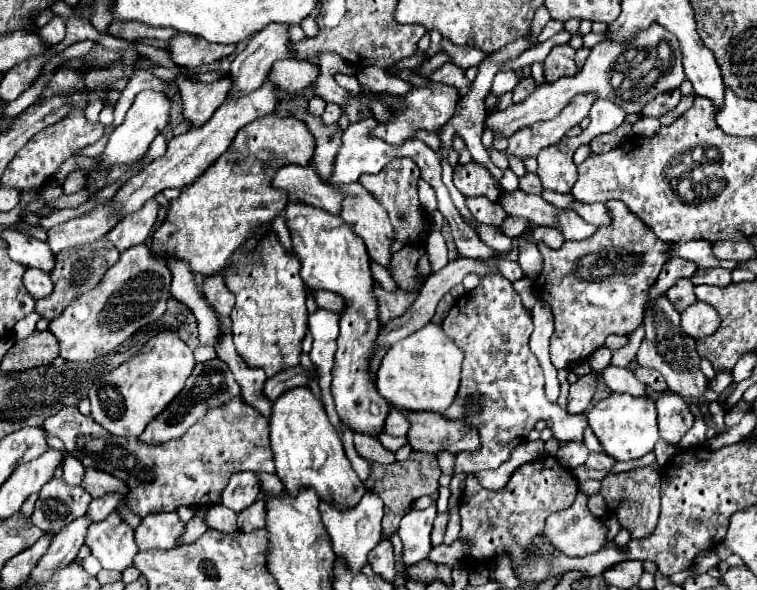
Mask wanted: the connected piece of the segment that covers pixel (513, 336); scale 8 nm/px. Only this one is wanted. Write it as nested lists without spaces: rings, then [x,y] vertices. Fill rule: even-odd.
[[[501,274],[483,276],[475,290],[465,292],[453,304],[441,328],[465,354],[457,396],[443,416],[477,428],[481,438],[477,450],[455,454],[453,474],[499,468],[519,444],[527,442],[527,434],[535,428],[537,420],[545,420],[553,430],[553,438],[561,440],[561,444],[583,440],[585,416],[569,414],[545,396],[543,370],[529,350],[533,318],[507,278]]]

